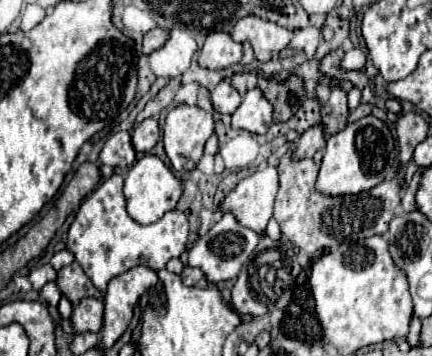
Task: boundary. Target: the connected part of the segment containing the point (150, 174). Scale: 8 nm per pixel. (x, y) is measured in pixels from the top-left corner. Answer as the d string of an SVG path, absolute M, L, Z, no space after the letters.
M147 153L137 159L137 163L131 167L131 171L125 177L125 199L127 199L127 213L133 221L141 225L151 225L159 221L167 211L173 211L179 197L181 197L181 181L167 169L167 165Z

